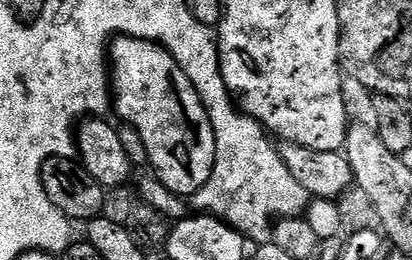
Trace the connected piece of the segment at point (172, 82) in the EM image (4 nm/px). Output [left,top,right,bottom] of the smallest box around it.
[107,36,215,197]

